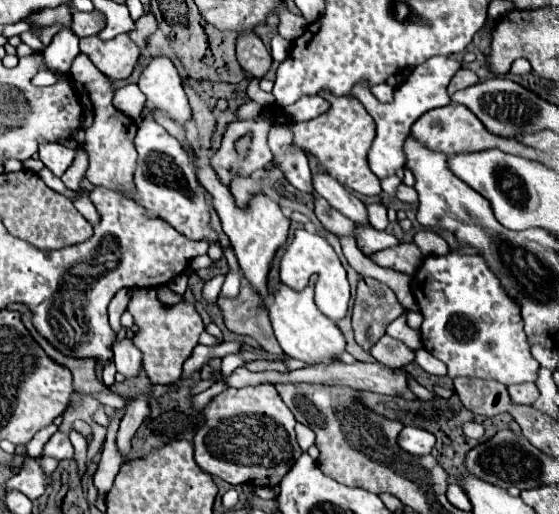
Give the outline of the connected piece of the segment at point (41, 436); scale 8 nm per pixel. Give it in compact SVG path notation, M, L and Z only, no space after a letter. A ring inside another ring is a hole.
M51 424L37 432L28 445L26 445L27 454L34 458L40 458L42 456L45 443L57 429L58 427L56 427L56 425Z

